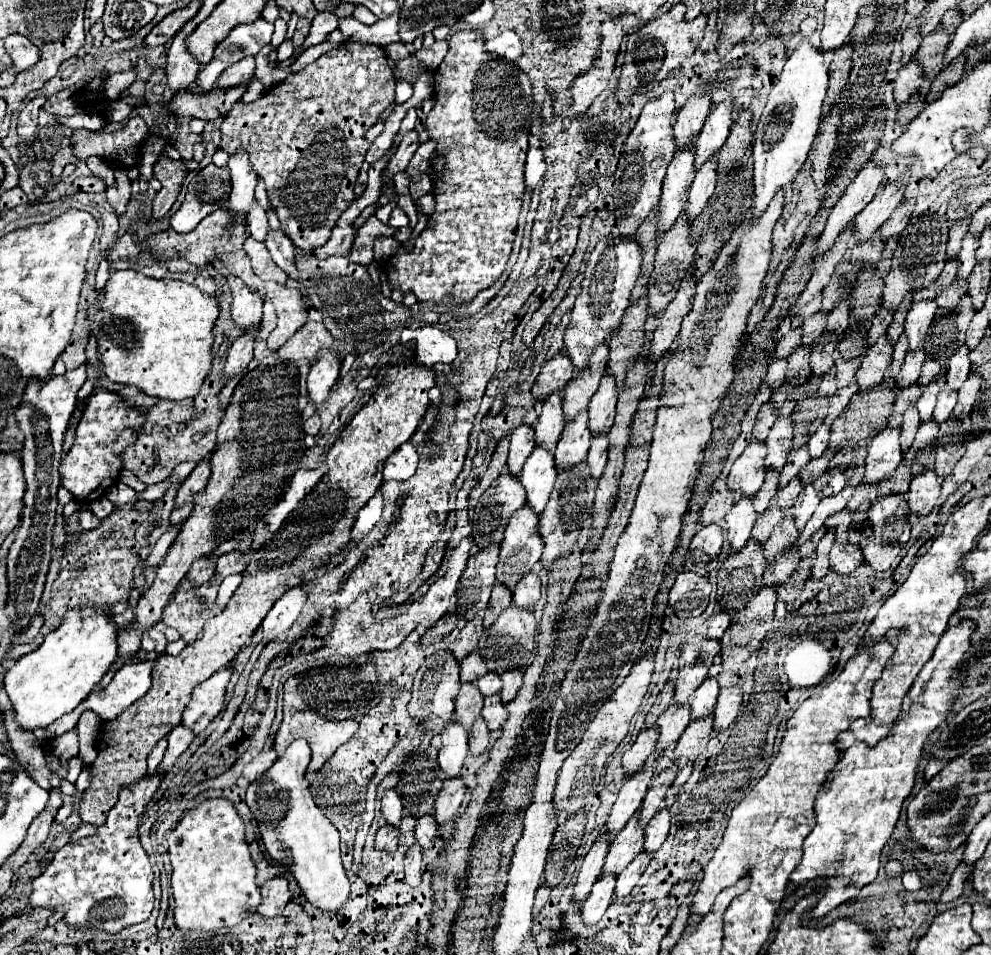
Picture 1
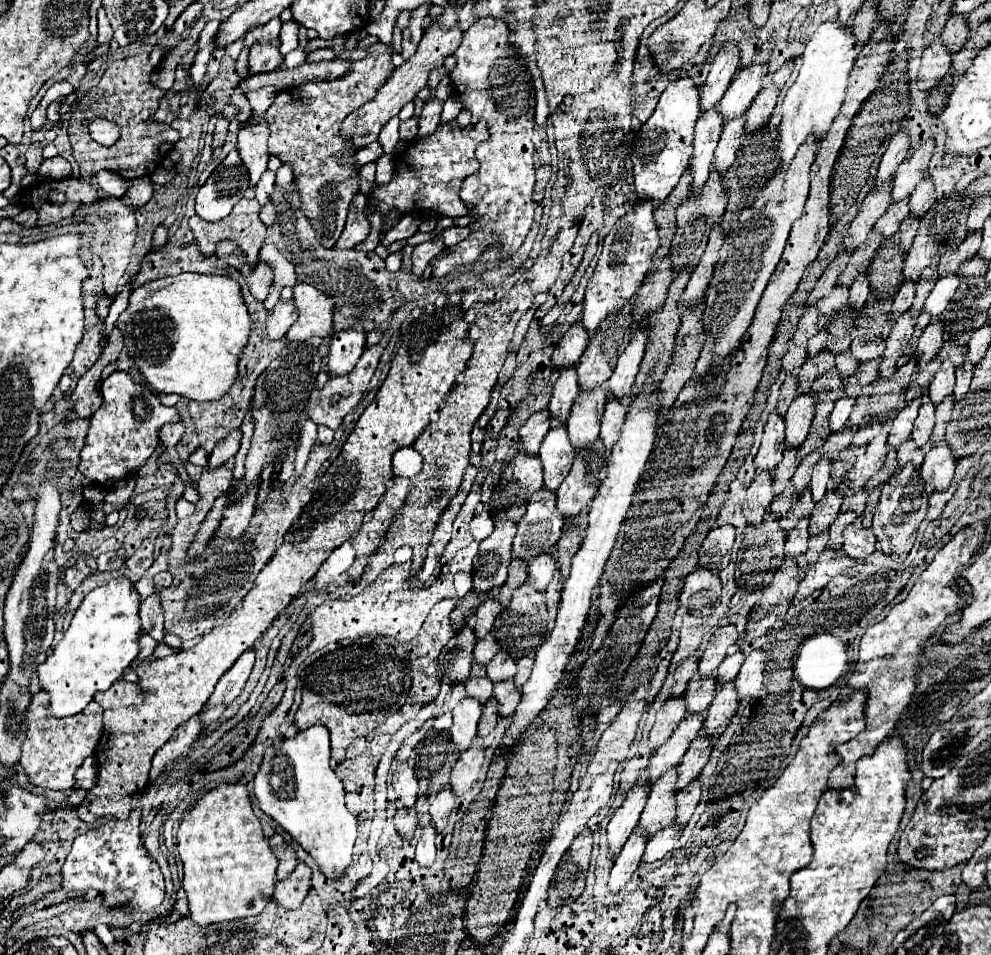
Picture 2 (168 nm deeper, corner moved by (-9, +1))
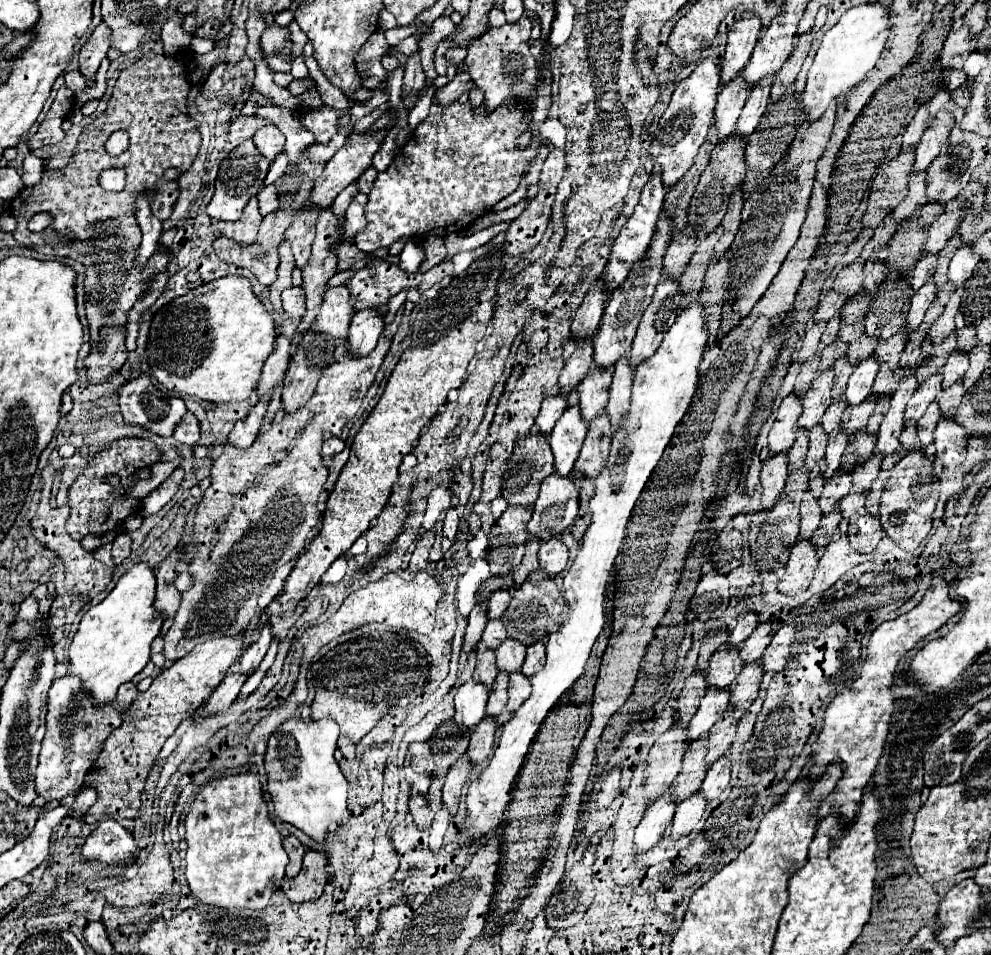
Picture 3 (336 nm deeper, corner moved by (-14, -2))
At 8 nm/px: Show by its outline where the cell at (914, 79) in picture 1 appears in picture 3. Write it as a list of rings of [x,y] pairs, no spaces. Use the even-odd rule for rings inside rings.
[[[969,28],[955,30],[947,36],[938,60],[938,65],[943,70],[961,70],[966,58],[973,52],[973,36]]]

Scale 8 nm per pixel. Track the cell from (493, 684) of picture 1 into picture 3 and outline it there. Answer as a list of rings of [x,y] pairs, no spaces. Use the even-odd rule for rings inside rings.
[[[503,640],[503,644],[495,650],[497,654],[497,666],[503,672],[517,672],[521,670],[521,664],[525,660],[525,644],[519,640]]]

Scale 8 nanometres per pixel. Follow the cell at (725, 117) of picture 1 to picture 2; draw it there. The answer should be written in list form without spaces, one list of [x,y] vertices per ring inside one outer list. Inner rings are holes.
[[[772,41],[762,45],[760,55],[754,59],[754,63],[748,69],[742,69],[734,75],[728,91],[724,93],[722,101],[718,103],[718,111],[722,115],[722,121],[726,125],[726,121],[732,121],[734,117],[742,117],[754,97],[758,95],[758,91],[762,89],[762,81],[766,77],[766,61],[770,57],[770,49],[772,49]]]

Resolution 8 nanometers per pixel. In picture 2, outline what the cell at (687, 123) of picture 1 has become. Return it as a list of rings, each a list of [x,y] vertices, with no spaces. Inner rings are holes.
[[[726,43],[724,49],[712,61],[710,73],[704,81],[704,85],[700,85],[700,111],[702,113],[718,105],[718,101],[724,97],[738,65],[740,65],[738,47],[734,43]]]

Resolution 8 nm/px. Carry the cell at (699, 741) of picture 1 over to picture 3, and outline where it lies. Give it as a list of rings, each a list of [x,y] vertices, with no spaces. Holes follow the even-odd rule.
[[[761,658],[743,666],[741,674],[735,678],[735,684],[731,684],[731,706],[735,710],[745,712],[753,704],[753,700],[757,698],[763,674],[765,672],[763,672],[763,660]]]

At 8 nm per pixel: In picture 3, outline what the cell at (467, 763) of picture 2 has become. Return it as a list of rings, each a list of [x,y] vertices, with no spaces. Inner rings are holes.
[[[485,716],[471,732],[471,742],[467,748],[467,756],[473,760],[473,764],[481,764],[489,758],[493,752],[493,738],[497,730],[497,718],[491,720],[491,716]]]

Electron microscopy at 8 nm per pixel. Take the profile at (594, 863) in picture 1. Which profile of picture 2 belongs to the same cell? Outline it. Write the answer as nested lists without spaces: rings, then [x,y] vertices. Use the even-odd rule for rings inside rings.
[[[644,777],[638,781],[638,785],[634,785],[630,789],[630,793],[626,795],[622,807],[612,815],[608,827],[606,827],[606,833],[608,833],[608,849],[610,849],[610,855],[616,857],[622,849],[622,845],[626,843],[626,839],[630,837],[630,833],[634,831],[636,823],[638,823],[638,817],[646,805],[646,799],[648,799],[648,793],[650,793],[650,787],[646,787],[644,783]]]

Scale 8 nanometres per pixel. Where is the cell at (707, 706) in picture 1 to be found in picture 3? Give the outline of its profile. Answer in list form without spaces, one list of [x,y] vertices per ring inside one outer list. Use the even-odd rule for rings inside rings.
[[[771,620],[767,622],[761,622],[759,628],[755,628],[755,632],[741,644],[739,648],[739,656],[743,662],[753,662],[757,658],[763,656],[765,648],[769,646],[771,642],[771,636],[773,636],[773,626],[771,626]]]

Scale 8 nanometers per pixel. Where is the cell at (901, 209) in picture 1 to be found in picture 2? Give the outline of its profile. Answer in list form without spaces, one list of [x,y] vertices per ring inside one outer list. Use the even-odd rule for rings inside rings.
[[[922,179],[910,195],[910,217],[924,217],[934,203],[934,187],[930,179]]]

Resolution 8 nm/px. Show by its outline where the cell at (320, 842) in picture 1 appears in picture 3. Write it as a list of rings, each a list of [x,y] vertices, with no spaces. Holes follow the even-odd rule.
[[[289,718],[271,734],[267,742],[265,770],[269,776],[269,794],[275,804],[275,814],[317,842],[325,840],[327,828],[337,826],[349,818],[349,782],[333,758],[337,736],[339,726],[333,720]]]

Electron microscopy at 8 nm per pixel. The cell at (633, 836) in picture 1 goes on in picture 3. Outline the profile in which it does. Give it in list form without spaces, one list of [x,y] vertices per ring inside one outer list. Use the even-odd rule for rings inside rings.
[[[707,732],[707,736],[699,736],[699,740],[695,740],[689,746],[689,750],[685,752],[683,768],[673,784],[677,804],[681,800],[685,800],[687,796],[691,796],[703,782],[703,776],[707,774],[707,764],[705,764],[705,754],[707,754],[707,746],[709,746],[707,738],[709,738],[709,732]]]

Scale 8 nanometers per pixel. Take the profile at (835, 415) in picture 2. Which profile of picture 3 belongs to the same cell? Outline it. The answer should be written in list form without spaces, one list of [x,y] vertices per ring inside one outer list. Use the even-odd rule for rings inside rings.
[[[869,356],[867,360],[857,364],[855,372],[849,378],[847,390],[845,390],[851,406],[861,404],[871,394],[871,386],[873,386],[873,380],[877,376],[877,370],[879,370],[879,362],[875,360],[875,356]]]

